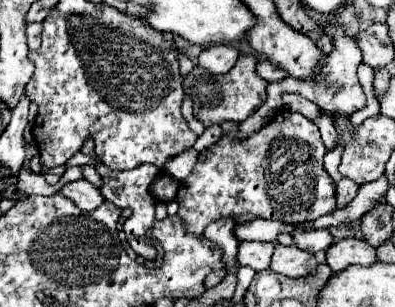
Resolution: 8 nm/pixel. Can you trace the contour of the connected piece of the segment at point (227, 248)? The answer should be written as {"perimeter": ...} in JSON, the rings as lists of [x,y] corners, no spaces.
{"perimeter":[[[219,218],[219,220],[211,222],[203,232],[203,236],[207,236],[207,240],[217,242],[223,248],[223,258],[225,258],[229,272],[239,270],[239,266],[235,264],[235,258],[233,258],[237,254],[237,246],[239,246],[239,242],[233,240],[233,226],[235,226],[235,218]]]}

